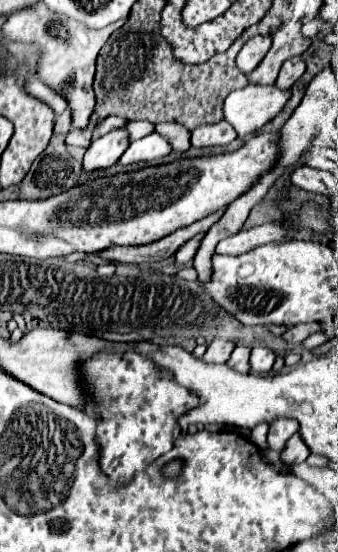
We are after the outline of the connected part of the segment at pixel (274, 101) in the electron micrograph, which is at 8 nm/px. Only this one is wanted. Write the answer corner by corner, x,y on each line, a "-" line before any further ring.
249,84
225,98
223,118
235,128
237,136
243,138
261,130
269,120
273,120
289,96
289,90

